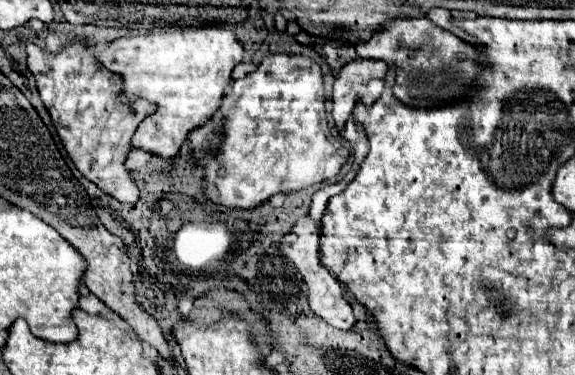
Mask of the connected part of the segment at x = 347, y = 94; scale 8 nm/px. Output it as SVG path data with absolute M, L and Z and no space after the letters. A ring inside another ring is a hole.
M354 60L342 68L332 92L332 118L338 130L344 128L358 102L370 108L382 96L386 72L388 66L384 62Z

